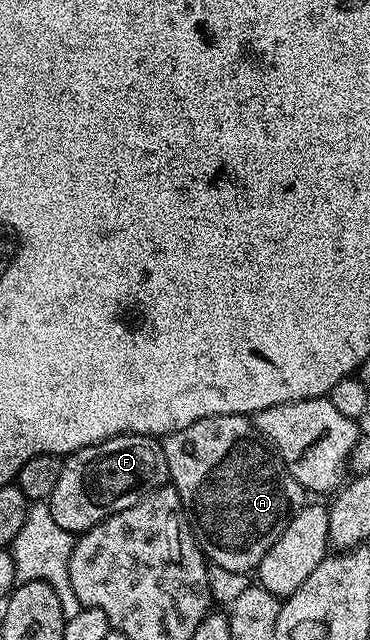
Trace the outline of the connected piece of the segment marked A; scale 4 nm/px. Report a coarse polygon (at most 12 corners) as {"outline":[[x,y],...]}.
{"outline":[[246,415],[162,436],[204,556],[251,573],[305,505]]}

